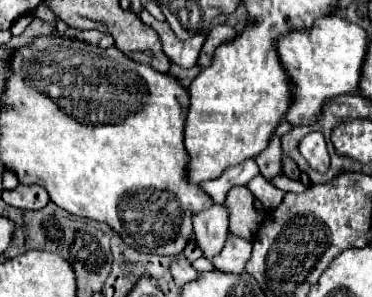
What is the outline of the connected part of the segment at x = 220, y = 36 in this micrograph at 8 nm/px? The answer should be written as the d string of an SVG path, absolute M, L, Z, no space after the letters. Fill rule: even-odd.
M217 25L217 27L213 27L213 29L209 31L205 43L203 43L203 49L201 49L201 55L199 55L199 65L201 65L201 67L211 65L213 55L215 55L215 49L217 49L221 43L225 43L225 41L235 39L235 35L237 35L237 31L235 31L235 27L231 27L231 25Z

